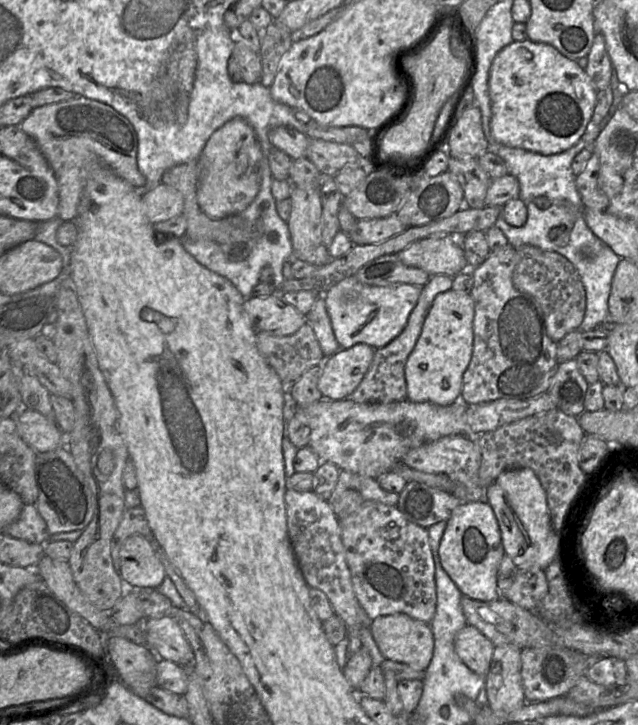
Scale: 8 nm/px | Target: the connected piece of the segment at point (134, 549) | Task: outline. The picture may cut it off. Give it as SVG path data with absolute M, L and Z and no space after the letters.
M128 537L120 552L120 577L133 589L158 589L166 578L165 568L146 537Z

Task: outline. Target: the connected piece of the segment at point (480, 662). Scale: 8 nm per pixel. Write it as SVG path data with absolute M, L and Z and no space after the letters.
M467 624L456 634L454 646L463 663L486 679L495 650L493 643L476 627Z

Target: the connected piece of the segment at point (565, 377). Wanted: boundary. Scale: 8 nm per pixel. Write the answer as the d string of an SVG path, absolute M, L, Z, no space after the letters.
M575 359L559 363L546 391L557 409L569 416L578 416L584 409L588 383L580 373Z

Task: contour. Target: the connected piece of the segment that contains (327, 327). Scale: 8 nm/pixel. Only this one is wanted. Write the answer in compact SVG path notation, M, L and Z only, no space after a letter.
M323 295L316 299L306 318L314 331L324 356L327 358L334 355L339 350L339 344L333 332Z

